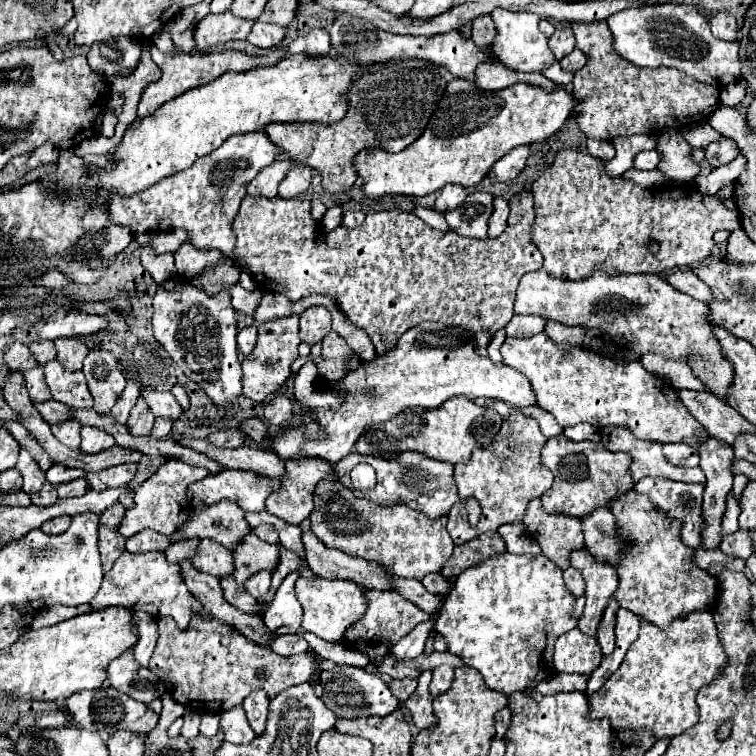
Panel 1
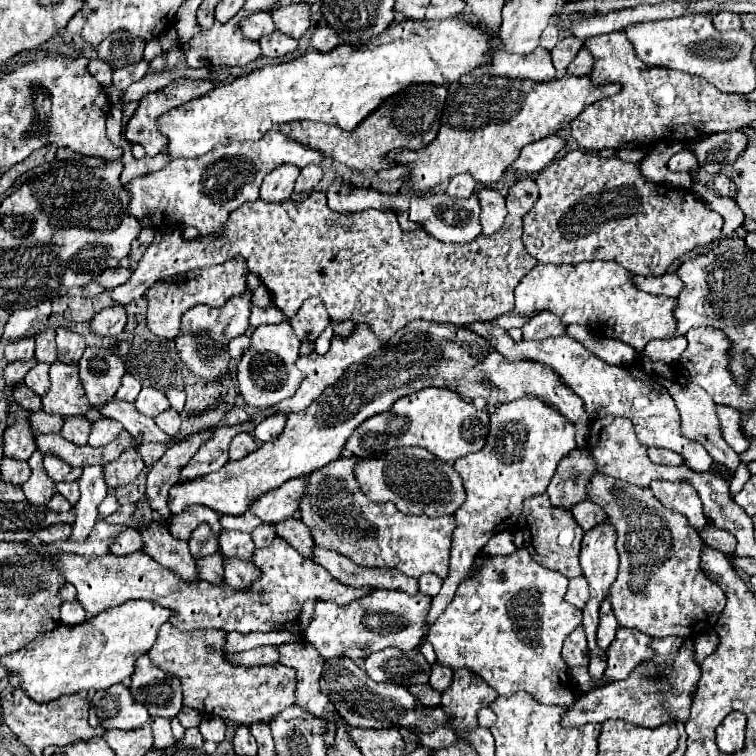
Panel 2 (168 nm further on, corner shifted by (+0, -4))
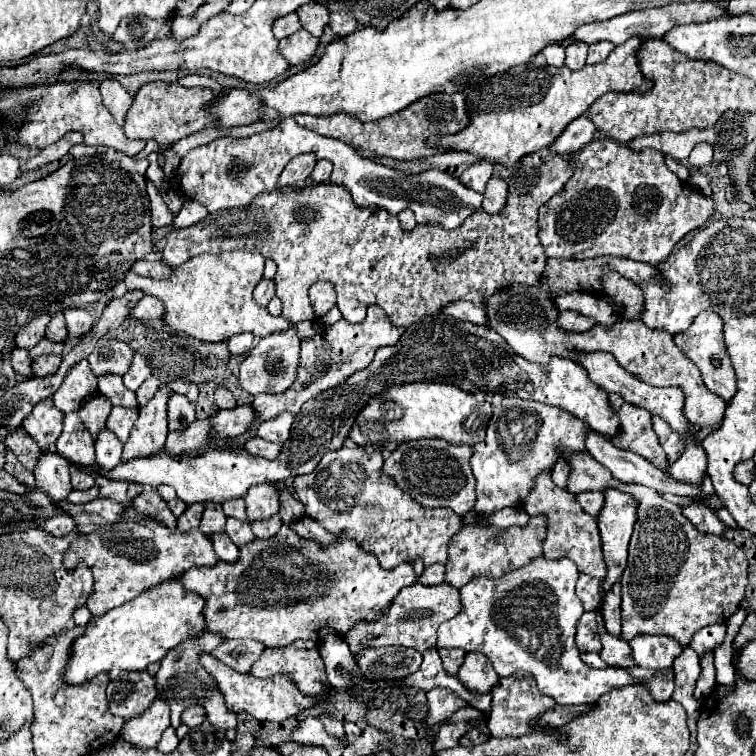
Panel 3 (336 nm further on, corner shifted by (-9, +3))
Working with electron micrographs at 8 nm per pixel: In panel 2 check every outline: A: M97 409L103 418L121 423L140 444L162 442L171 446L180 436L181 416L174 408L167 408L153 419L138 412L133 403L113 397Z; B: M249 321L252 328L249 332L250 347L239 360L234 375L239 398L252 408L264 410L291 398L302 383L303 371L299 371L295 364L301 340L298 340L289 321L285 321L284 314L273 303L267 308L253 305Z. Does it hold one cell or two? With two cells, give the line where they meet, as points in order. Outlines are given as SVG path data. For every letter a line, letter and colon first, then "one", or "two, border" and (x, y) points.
A: two, border (154, 419), (153, 421), (167, 435), (177, 437)
B: two, border (284, 321), (273, 324), (261, 324), (252, 329)

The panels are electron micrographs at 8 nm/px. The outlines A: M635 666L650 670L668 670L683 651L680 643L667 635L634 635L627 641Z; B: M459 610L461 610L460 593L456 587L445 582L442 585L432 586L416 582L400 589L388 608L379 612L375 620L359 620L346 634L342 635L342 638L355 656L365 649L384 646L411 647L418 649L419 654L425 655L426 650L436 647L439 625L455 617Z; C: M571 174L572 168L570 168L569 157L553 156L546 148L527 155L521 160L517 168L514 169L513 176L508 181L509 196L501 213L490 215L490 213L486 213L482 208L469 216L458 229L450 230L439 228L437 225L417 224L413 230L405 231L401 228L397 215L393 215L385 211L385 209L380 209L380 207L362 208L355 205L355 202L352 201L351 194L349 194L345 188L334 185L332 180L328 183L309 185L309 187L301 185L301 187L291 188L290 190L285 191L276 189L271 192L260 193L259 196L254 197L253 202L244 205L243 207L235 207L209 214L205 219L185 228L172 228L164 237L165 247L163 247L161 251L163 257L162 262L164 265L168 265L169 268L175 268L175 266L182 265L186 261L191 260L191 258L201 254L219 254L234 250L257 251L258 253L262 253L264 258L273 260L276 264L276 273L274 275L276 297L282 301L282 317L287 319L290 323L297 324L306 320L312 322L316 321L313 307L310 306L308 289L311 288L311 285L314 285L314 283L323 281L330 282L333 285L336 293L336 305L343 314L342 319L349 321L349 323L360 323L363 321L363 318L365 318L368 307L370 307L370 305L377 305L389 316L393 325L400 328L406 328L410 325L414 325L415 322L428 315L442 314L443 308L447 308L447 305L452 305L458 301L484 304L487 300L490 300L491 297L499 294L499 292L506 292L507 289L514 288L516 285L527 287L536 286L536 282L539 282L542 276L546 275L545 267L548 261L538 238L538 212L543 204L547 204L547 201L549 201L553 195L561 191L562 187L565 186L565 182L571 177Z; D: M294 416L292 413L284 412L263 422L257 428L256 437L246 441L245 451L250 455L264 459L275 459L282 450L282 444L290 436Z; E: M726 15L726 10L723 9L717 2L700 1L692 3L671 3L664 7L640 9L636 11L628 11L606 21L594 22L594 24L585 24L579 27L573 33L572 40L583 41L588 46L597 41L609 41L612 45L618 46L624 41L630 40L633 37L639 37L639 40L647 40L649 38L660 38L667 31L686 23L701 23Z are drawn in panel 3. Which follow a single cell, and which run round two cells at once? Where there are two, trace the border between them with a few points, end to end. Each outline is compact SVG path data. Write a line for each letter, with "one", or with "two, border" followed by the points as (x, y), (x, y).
A: one
B: one
C: one
D: two, border (256, 437), (260, 436), (265, 440), (281, 444)
E: one

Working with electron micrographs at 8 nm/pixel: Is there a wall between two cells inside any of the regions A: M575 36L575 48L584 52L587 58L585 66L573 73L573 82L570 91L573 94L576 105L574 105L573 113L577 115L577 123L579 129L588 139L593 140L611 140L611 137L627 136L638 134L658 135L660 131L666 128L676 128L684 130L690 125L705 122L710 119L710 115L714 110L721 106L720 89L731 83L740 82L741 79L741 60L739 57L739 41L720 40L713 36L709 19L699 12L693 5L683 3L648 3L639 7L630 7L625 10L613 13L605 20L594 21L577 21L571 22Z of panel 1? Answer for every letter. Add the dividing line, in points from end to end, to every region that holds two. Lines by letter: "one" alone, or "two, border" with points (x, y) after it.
A: two, border (606, 21), (612, 39), (611, 47), (631, 63), (640, 67), (675, 67), (719, 89)

